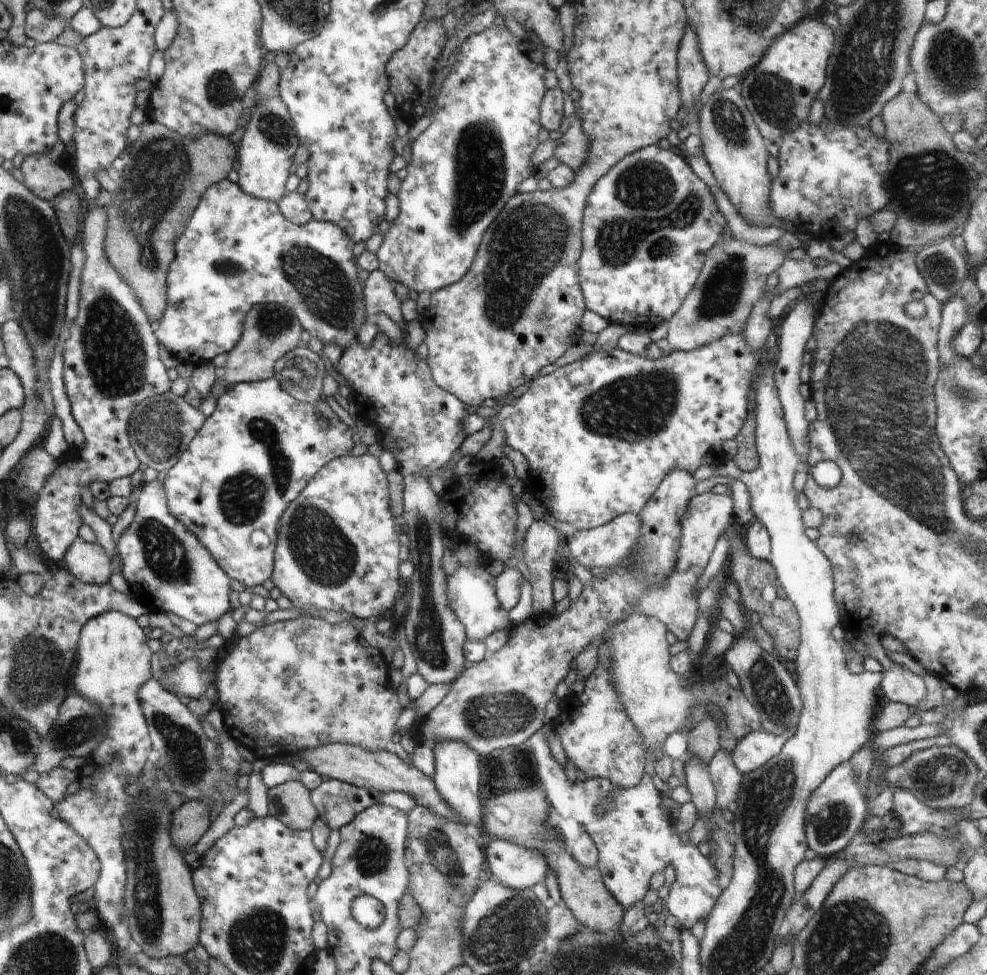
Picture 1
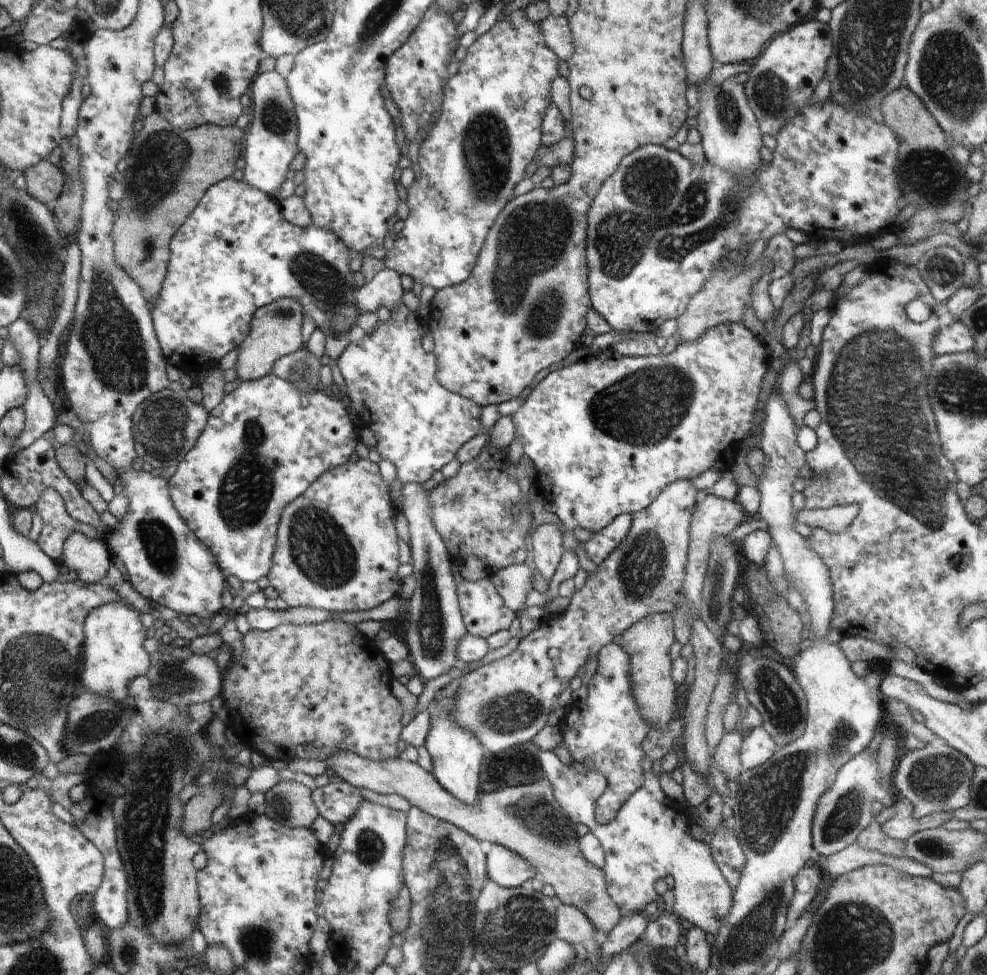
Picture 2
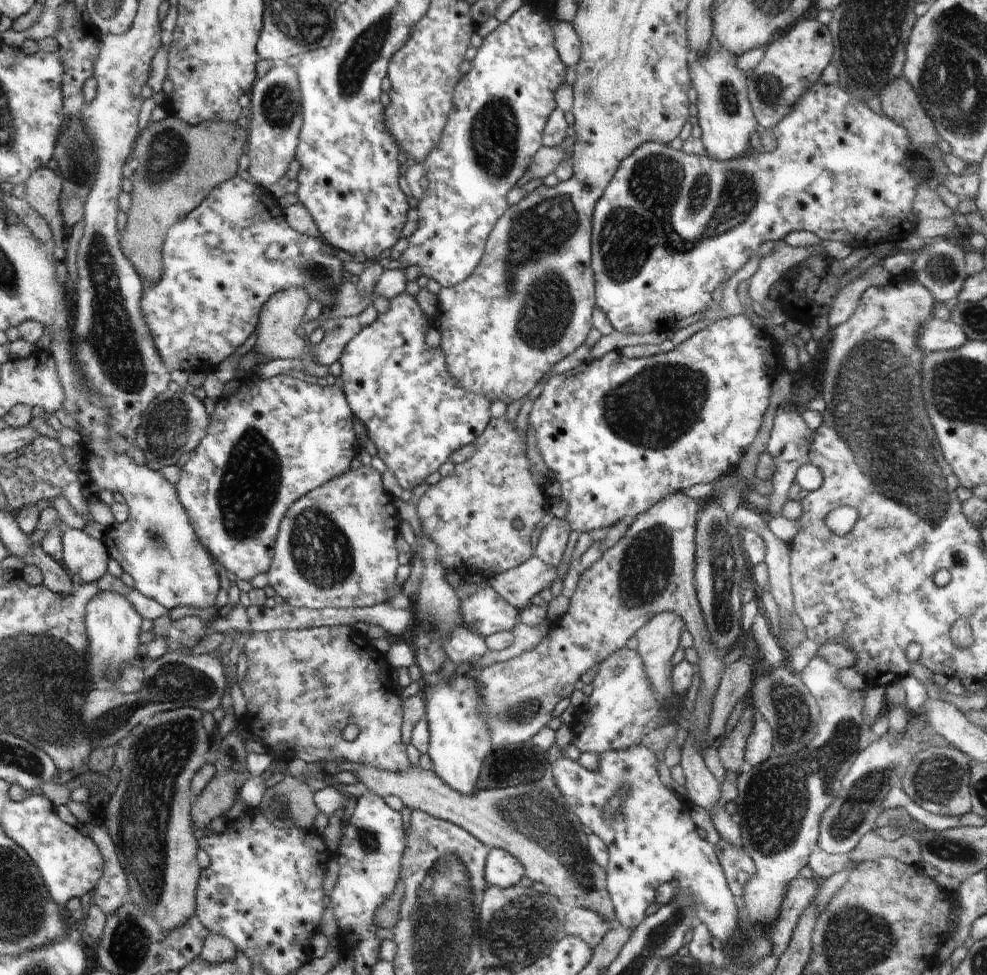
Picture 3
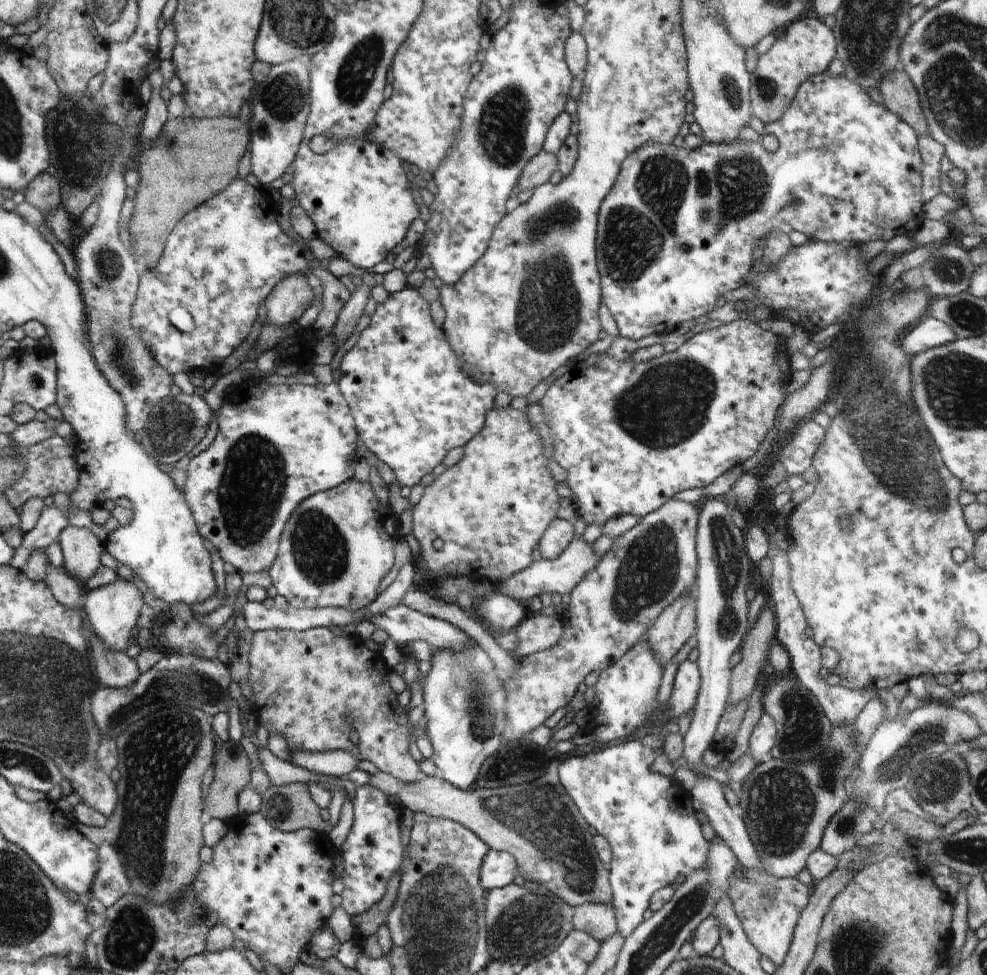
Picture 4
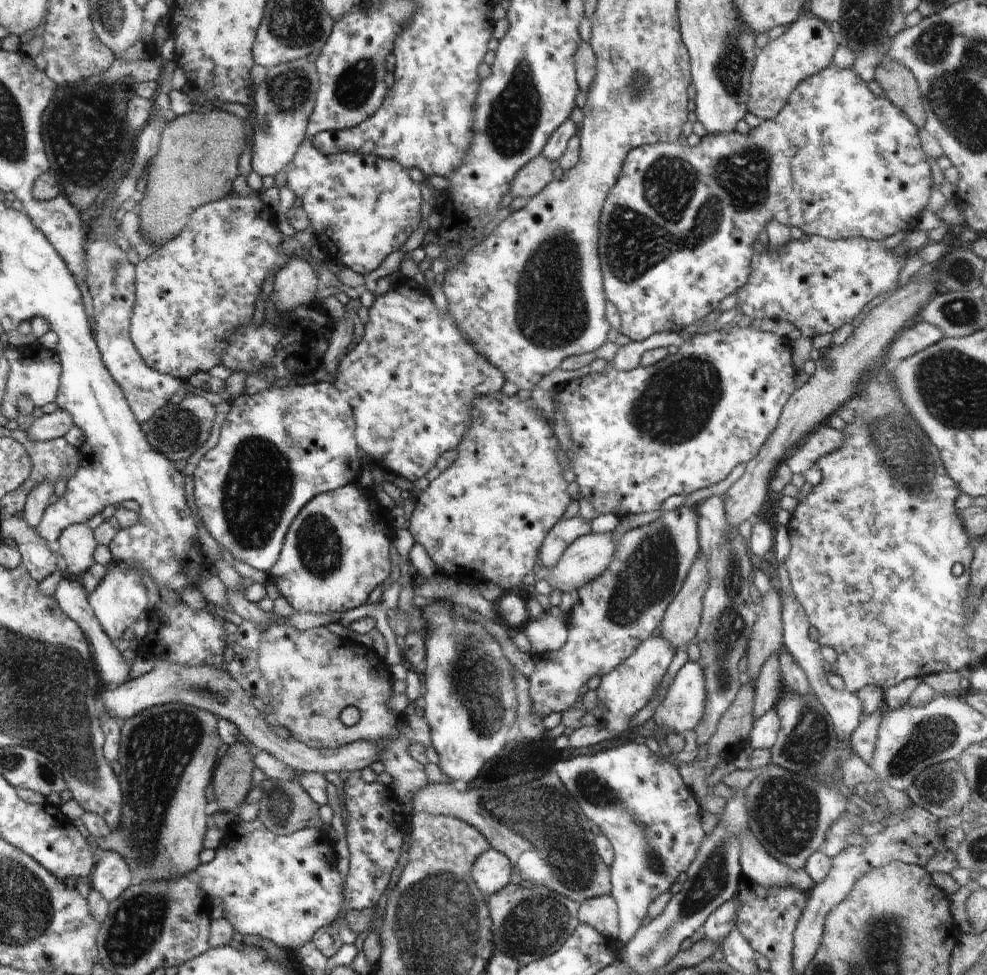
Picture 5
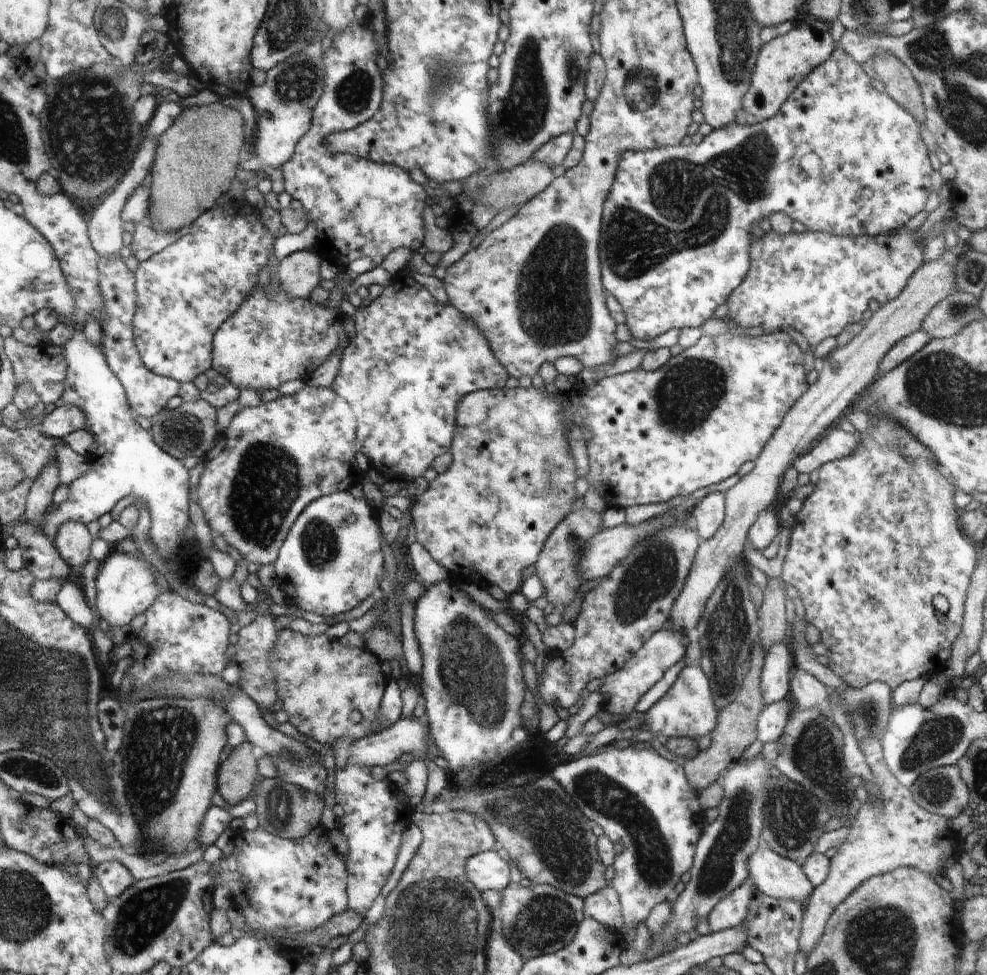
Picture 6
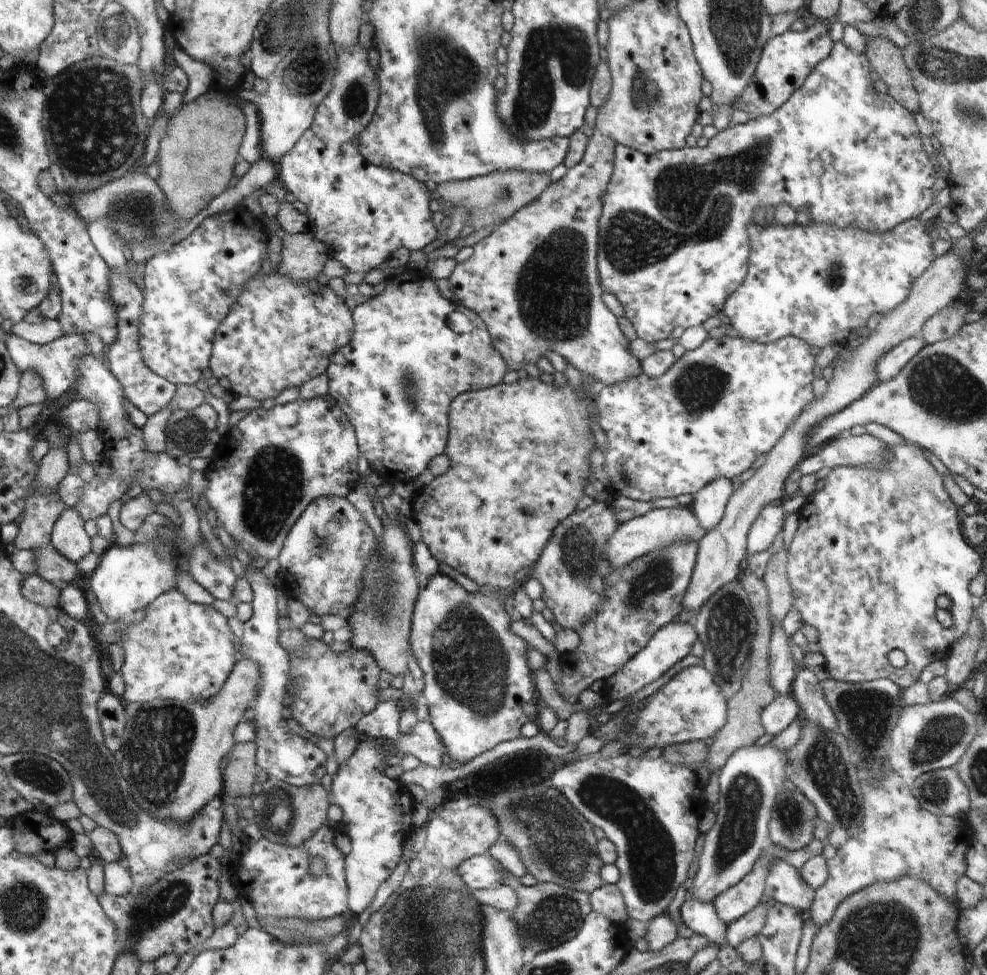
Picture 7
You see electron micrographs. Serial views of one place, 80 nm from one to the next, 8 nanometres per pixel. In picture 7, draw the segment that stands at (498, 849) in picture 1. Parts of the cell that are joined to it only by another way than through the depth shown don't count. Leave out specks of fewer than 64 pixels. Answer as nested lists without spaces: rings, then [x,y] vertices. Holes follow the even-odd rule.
[[[485,853],[460,862],[456,874],[466,886],[482,890],[504,884],[507,872],[498,860]]]

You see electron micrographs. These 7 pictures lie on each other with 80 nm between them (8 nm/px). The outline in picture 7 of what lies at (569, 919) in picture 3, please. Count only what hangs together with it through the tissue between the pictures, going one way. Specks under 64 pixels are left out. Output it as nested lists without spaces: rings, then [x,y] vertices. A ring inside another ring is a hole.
[[[604,883],[598,890],[590,893],[588,898],[592,912],[604,914],[614,924],[622,924],[629,918],[622,892],[616,884]]]

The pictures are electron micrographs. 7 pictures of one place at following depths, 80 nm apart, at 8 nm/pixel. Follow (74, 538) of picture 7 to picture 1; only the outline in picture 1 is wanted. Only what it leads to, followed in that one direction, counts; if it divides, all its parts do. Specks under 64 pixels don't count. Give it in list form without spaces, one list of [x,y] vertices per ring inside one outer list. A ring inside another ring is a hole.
[[[78,537],[65,558],[68,571],[82,583],[101,585],[113,574],[108,554],[96,542],[90,544]]]

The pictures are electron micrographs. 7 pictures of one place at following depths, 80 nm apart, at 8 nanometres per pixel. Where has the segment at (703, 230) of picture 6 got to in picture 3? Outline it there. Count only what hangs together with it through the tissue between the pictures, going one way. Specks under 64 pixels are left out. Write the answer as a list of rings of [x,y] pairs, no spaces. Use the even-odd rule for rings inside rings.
[[[818,80],[814,82],[811,87],[795,102],[795,105],[790,112],[783,118],[782,121],[778,122],[776,128],[772,128],[777,137],[776,150],[772,152],[760,152],[753,148],[746,149],[745,153],[738,155],[736,158],[729,158],[723,161],[717,161],[712,158],[708,153],[701,155],[687,154],[680,150],[671,148],[669,145],[662,143],[655,143],[654,141],[642,143],[638,148],[627,156],[618,165],[618,170],[614,173],[614,178],[610,181],[610,184],[604,189],[602,196],[598,199],[593,212],[593,229],[592,229],[592,244],[591,244],[591,267],[595,276],[595,297],[597,302],[597,307],[603,310],[608,317],[608,320],[612,323],[612,326],[618,332],[622,334],[650,334],[650,332],[664,331],[667,327],[672,328],[678,322],[678,320],[684,320],[685,323],[691,321],[696,315],[704,313],[713,304],[713,298],[715,298],[715,293],[721,292],[724,288],[726,282],[742,268],[746,266],[746,262],[750,260],[754,255],[759,253],[760,245],[764,241],[774,240],[782,241],[783,238],[792,231],[808,231],[814,233],[821,240],[840,240],[840,242],[848,242],[853,248],[861,248],[864,244],[869,246],[876,246],[877,243],[881,241],[894,241],[898,234],[901,233],[902,224],[909,219],[915,224],[918,223],[920,216],[912,214],[912,204],[914,204],[914,198],[916,198],[917,188],[919,187],[919,182],[917,180],[917,169],[915,169],[915,161],[912,160],[909,150],[911,149],[911,136],[907,133],[907,130],[899,125],[897,122],[893,122],[891,118],[888,118],[886,114],[882,111],[881,113],[876,113],[868,107],[866,102],[863,100],[854,98],[850,93],[847,93],[846,89],[843,89],[842,85],[838,83],[823,83]]]

